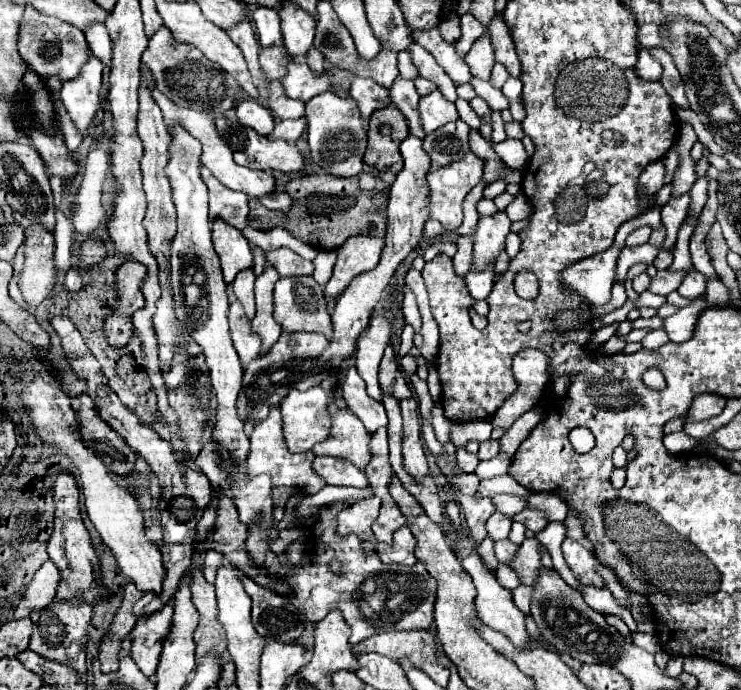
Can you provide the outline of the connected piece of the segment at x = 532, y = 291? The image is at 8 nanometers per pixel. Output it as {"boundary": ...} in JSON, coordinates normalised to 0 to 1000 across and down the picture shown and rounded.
{"boundary":[[[699,396],[696,399],[696,425],[704,433],[718,433],[726,425],[726,413],[723,413],[723,401],[718,401],[718,396]]]}

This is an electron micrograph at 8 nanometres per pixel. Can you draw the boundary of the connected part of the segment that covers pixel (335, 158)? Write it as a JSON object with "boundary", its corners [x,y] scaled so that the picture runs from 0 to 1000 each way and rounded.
{"boundary":[[[448,132],[426,138],[413,149],[413,172],[416,172],[416,207],[421,219],[421,233],[429,242],[435,242],[440,251],[453,257],[478,257],[489,251],[494,190],[489,184],[486,161],[480,158],[480,149],[472,141],[459,143]]]}

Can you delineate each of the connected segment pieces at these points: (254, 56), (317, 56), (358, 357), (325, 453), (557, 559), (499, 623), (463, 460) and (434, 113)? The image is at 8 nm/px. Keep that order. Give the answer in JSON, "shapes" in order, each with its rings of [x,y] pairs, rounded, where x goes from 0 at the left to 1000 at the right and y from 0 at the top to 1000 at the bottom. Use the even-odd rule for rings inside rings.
{"shapes":[[[[327,28],[327,30],[321,30],[316,39],[305,42],[305,48],[308,48],[308,54],[324,68],[324,74],[329,77],[329,86],[332,86],[332,91],[335,91],[335,100],[337,100],[337,106],[340,106],[340,114],[343,114],[343,120],[348,123],[348,132],[351,132],[351,143],[348,143],[348,146],[356,149],[362,117],[356,117],[356,114],[351,112],[351,94],[348,94],[351,65],[348,65],[345,51],[343,51],[343,45],[340,45],[340,39],[337,39],[337,30],[335,30],[335,28]]],[[[418,71],[416,74],[416,83],[413,83],[413,91],[416,91],[416,97],[421,100],[421,106],[424,109],[437,109],[437,97],[440,97],[440,91],[437,91],[437,83],[435,83],[435,77],[429,74],[429,71]]],[[[513,445],[502,454],[491,486],[480,497],[480,514],[478,514],[478,529],[486,546],[494,552],[497,572],[507,581],[514,581],[516,575],[513,558],[510,558],[510,529],[513,529],[518,503],[524,500],[529,486],[529,462],[524,451],[526,445]]],[[[451,581],[443,587],[448,599],[448,622],[437,642],[426,645],[424,659],[429,662],[456,662],[475,668],[486,683],[499,671],[499,636],[502,630],[491,622],[483,604],[472,593],[459,593]]],[[[745,755],[737,767],[731,767],[729,772],[723,772],[723,778],[726,778],[729,784],[734,784],[734,793],[737,793],[740,801],[745,804],[748,825],[758,833],[758,839],[761,839],[767,848],[785,851],[785,848],[775,839],[772,828],[767,825],[767,819],[764,819],[764,813],[761,813],[761,807],[758,807],[756,790],[758,790],[758,784],[764,781],[764,761],[761,761],[758,755]]],[[[623,810],[621,816],[623,816],[626,828],[637,836],[642,857],[645,857],[645,862],[642,862],[642,891],[653,903],[659,903],[664,912],[680,917],[694,935],[729,935],[726,929],[713,923],[713,917],[707,912],[707,888],[702,888],[702,883],[696,883],[696,877],[691,871],[691,859],[686,854],[680,854],[669,842],[669,836],[664,836],[664,830],[659,830],[659,825],[650,819],[650,813],[648,810]]],[[[615,648],[615,665],[618,665],[618,674],[626,686],[640,686],[642,674],[645,674],[645,659],[640,657],[632,657],[628,648]]],[[[591,129],[583,132],[580,138],[567,141],[564,149],[564,161],[567,161],[567,175],[570,175],[570,187],[572,193],[583,193],[591,184],[602,181],[605,175],[618,172],[618,161],[613,155],[613,149],[602,146]]]]}

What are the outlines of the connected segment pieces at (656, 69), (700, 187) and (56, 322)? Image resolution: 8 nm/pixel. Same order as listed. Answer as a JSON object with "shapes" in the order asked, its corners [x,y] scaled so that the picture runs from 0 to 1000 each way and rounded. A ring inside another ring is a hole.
{"shapes":[[[[864,71],[861,77],[861,109],[872,117],[888,117],[893,109],[893,94],[877,77],[877,71]]],[[[947,257],[947,259],[942,259],[939,265],[937,265],[937,271],[931,274],[931,286],[934,286],[934,294],[931,294],[931,309],[939,309],[939,306],[945,306],[947,300],[950,300],[950,294],[953,294],[953,288],[955,288],[955,262],[958,262],[958,257]]],[[[70,459],[67,471],[73,474],[73,480],[105,480],[92,459]]]]}

